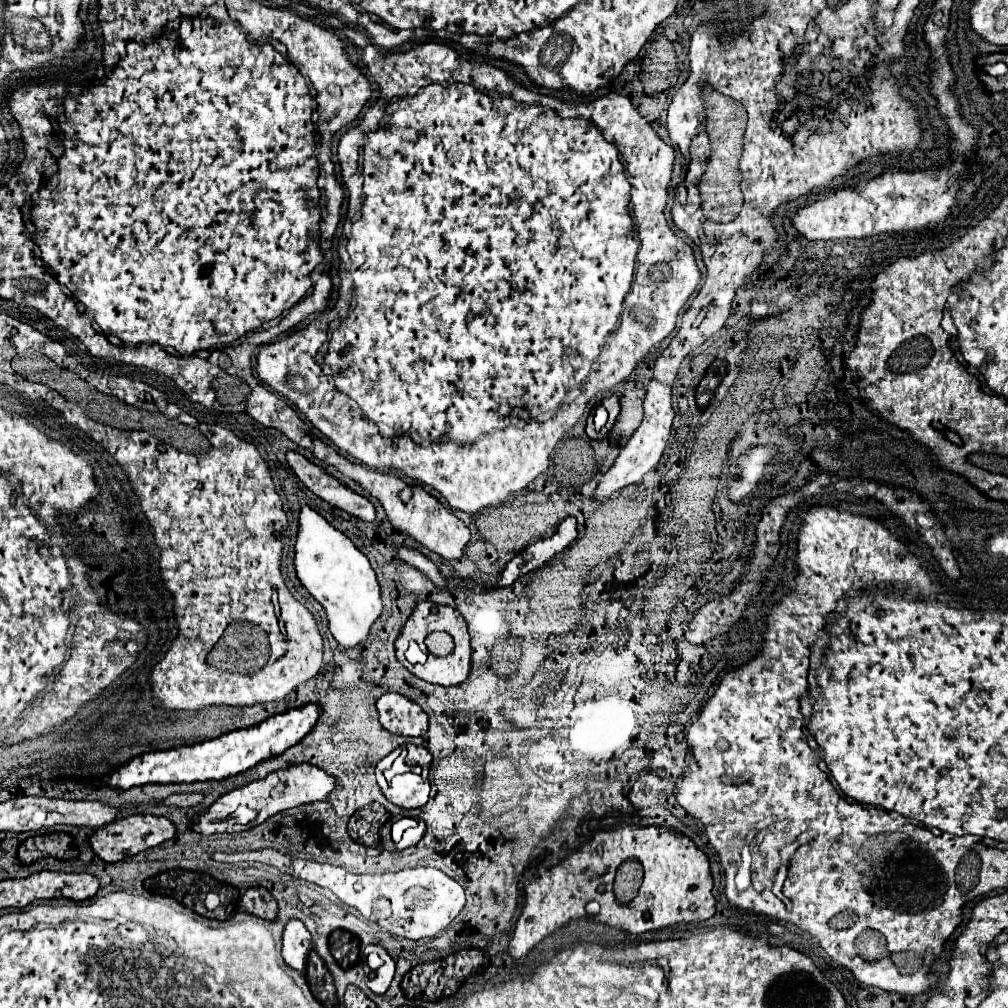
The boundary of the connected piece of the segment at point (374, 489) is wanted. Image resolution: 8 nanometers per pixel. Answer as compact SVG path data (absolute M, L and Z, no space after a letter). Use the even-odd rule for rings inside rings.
M312 438L310 450L314 452L316 458L320 458L320 460L324 460L328 464L334 464L340 472L344 472L352 480L360 482L362 488L366 488L372 496L376 496L380 500L380 504L384 506L392 526L396 526L400 532L408 532L414 540L418 540L428 550L440 554L444 560L456 560L456 558L462 556L464 546L470 542L468 526L460 518L456 518L448 508L444 508L442 502L438 498L434 498L432 494L428 494L422 486L412 488L394 474L368 470L368 468L362 468L360 464L352 464L344 456L340 456L332 446L324 444L320 438ZM406 490L408 490L408 500L402 500L402 492L406 492Z

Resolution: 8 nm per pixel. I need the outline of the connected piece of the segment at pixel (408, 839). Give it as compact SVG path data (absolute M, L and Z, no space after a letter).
M419 820L419 824L417 827L410 828L408 830L408 833L404 833L401 841L398 844L394 843L394 850L387 850L387 851L395 851L395 850L401 851L417 844L422 839L425 832L426 832L426 824L422 820Z

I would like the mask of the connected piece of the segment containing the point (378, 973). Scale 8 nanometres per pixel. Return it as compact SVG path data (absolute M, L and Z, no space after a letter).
M368 946L366 952L378 952L380 958L384 958L384 966L378 968L378 970L372 970L368 964L364 966L364 972L366 972L366 986L374 992L374 994L384 994L394 978L394 968L396 968L396 962L390 958L390 954L382 948L382 946Z

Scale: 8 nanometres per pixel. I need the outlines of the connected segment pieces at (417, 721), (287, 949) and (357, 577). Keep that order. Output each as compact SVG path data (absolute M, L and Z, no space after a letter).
M388 692L380 696L376 700L376 708L380 714L380 724L392 734L424 736L428 732L426 712L402 694Z
M290 918L286 922L284 934L282 934L284 946L282 946L282 958L284 962L294 968L304 972L306 968L306 956L312 948L312 940L310 940L310 932L306 926L302 926L302 922L298 918Z
M306 504L300 512L294 566L298 580L324 606L334 640L342 648L354 648L366 640L372 624L382 614L382 592L376 574L368 558L354 546L354 542L340 530L332 528L324 516Z

